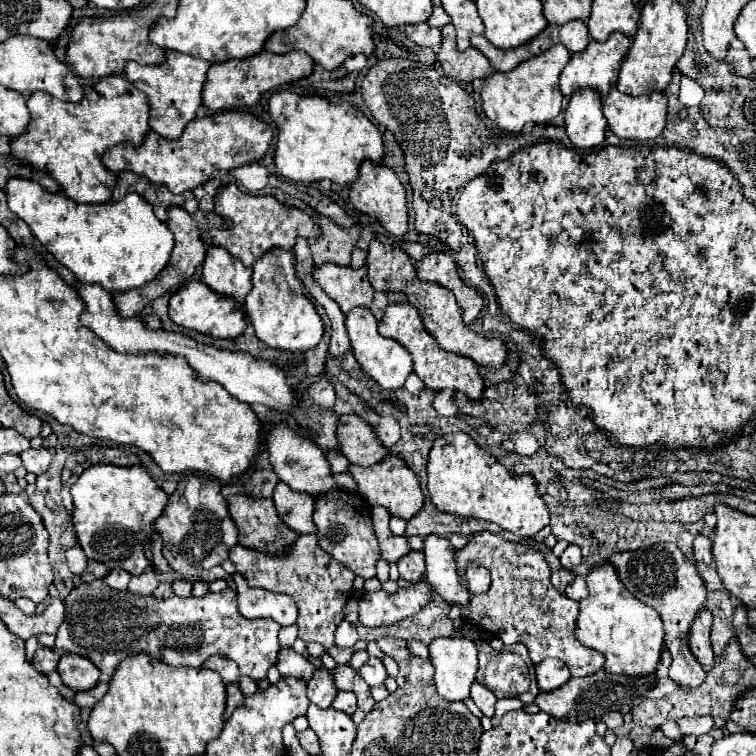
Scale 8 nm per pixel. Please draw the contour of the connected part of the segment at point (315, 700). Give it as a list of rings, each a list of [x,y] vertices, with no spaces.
[[[319,668],[315,676],[307,682],[307,698],[311,700],[311,704],[317,704],[319,708],[329,708],[335,694],[337,694],[337,688],[331,682],[329,670]]]

